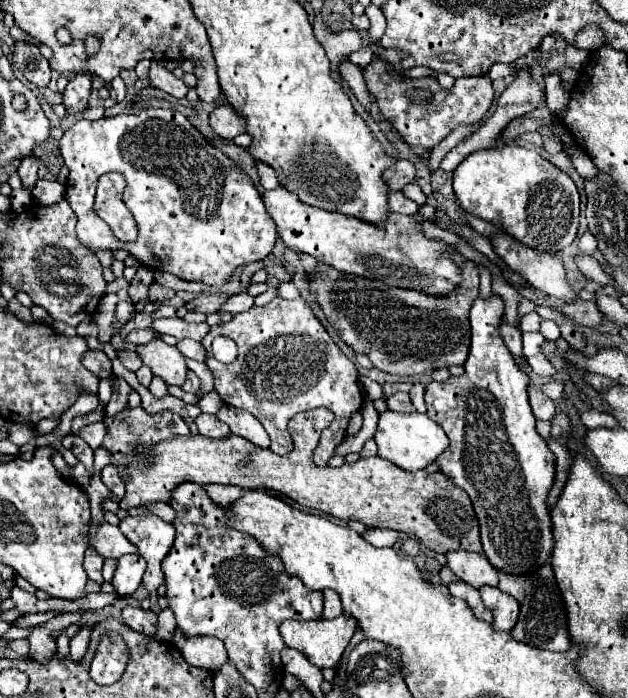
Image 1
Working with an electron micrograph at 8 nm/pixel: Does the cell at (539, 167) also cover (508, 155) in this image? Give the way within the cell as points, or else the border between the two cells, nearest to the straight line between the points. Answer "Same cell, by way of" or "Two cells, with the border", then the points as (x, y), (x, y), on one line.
Same cell, by way of (534, 172)

